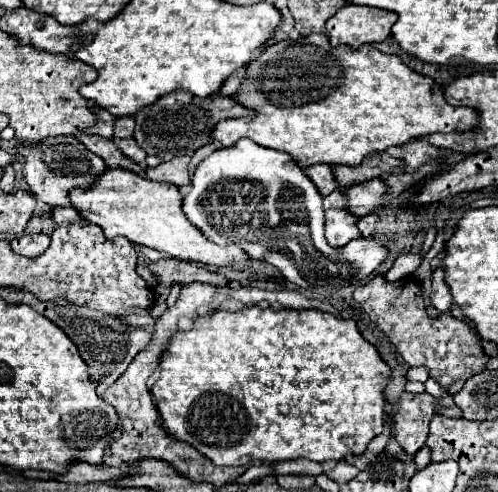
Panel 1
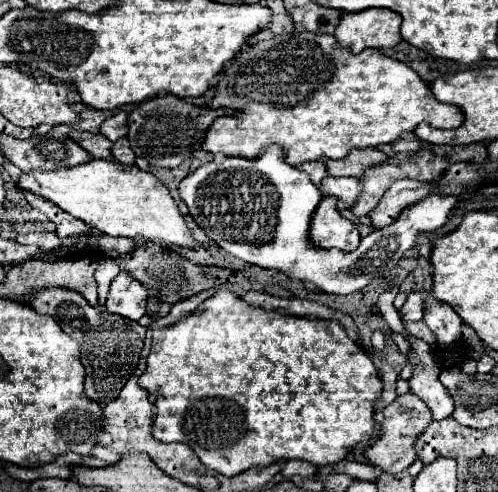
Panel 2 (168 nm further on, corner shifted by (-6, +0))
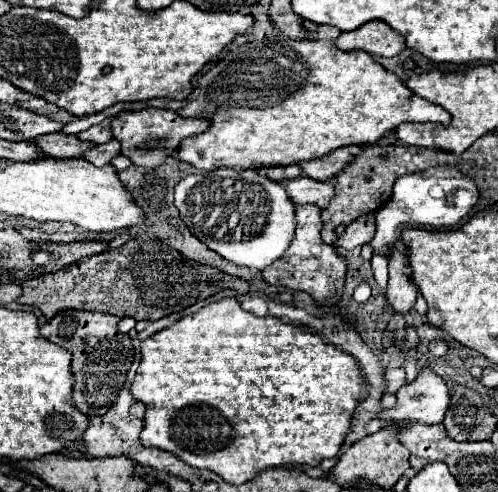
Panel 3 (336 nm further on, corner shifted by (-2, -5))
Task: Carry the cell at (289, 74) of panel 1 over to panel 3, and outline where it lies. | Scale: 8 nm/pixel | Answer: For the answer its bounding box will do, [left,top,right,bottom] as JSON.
[178,40,450,170]

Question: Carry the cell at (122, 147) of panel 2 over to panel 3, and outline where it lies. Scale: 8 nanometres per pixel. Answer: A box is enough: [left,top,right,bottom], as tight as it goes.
[84,138,120,166]

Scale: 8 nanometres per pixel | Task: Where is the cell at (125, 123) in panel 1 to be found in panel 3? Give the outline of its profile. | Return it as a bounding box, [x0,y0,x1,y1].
[78,118,112,144]

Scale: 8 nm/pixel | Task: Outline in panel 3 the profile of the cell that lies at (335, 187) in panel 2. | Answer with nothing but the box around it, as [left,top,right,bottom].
[282,176,336,208]

